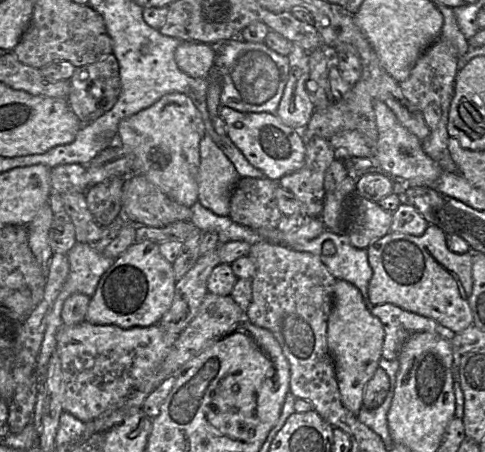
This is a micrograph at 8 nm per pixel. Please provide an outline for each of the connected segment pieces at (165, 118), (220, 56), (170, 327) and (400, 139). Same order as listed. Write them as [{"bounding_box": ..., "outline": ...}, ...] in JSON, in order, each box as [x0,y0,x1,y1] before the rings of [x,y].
[{"bounding_box":[116,93,205,207],"outline":[[[170,93],[161,97],[152,106],[123,119],[118,125],[116,143],[133,153],[134,162],[131,175],[144,176],[173,201],[191,207],[198,202],[200,141],[205,134],[201,113],[192,100],[182,93]]]},{"bounding_box":[212,38,289,114],"outline":[[[234,38],[216,46],[212,77],[218,78],[222,90],[220,104],[243,113],[275,114],[289,78],[288,57],[270,49],[264,42],[246,42]]]},{"bounding_box":[158,249,220,334],"outline":[[[217,249],[200,256],[195,265],[176,282],[172,305],[158,325],[169,333],[180,334],[196,316],[208,292],[209,275],[220,263]]]},{"bounding_box":[373,100,442,187],"outline":[[[373,100],[373,109],[378,130],[378,142],[373,160],[374,166],[390,178],[404,182],[411,187],[433,187],[442,170],[437,162],[431,159],[423,150],[421,140],[405,128],[393,111],[381,100]]]}]

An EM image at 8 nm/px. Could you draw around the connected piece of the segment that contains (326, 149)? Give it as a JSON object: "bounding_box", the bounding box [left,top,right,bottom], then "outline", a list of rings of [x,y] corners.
{"bounding_box":[277,128,335,217],"outline":[[[296,128],[306,149],[303,167],[281,177],[277,184],[293,193],[304,206],[303,217],[320,217],[324,206],[324,178],[335,151],[329,141],[313,135],[304,128]]]}

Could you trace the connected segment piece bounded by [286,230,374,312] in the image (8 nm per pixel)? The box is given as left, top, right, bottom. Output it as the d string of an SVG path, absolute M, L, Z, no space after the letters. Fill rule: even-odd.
M325 230L318 237L307 242L286 246L295 251L308 252L318 256L333 277L337 280L345 280L357 287L367 309L371 312L374 305L368 297L368 285L373 272L368 262L367 249L352 246L346 233L333 233L329 230ZM326 241L334 243L335 254L324 255L322 253L322 246Z

